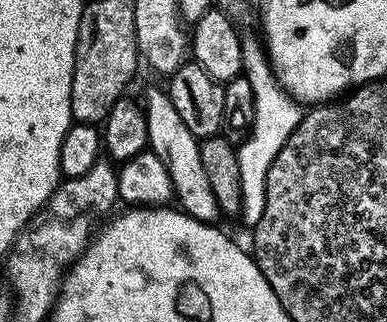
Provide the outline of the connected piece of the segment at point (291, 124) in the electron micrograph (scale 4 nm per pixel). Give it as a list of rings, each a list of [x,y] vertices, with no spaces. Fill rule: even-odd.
[[[257,31],[241,33],[242,37],[242,75],[252,82],[252,96],[256,98],[256,118],[252,124],[250,135],[237,145],[238,161],[240,162],[240,186],[242,187],[241,219],[246,219],[250,226],[260,222],[260,214],[264,214],[264,194],[268,170],[280,154],[284,142],[296,130],[302,121],[304,108],[299,101],[283,90],[278,79],[274,76],[274,67],[266,55],[263,41]]]

